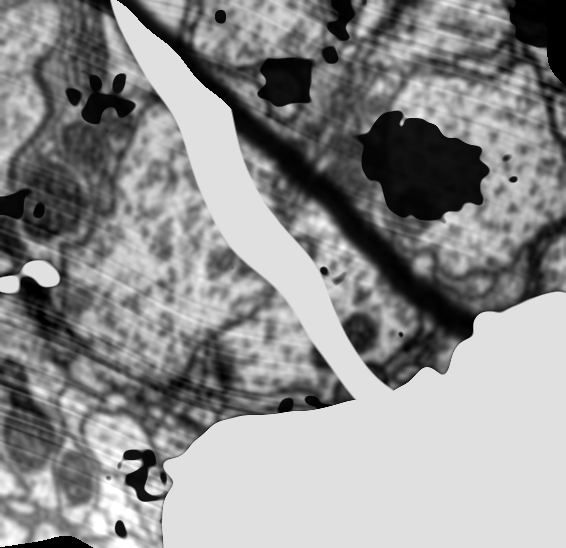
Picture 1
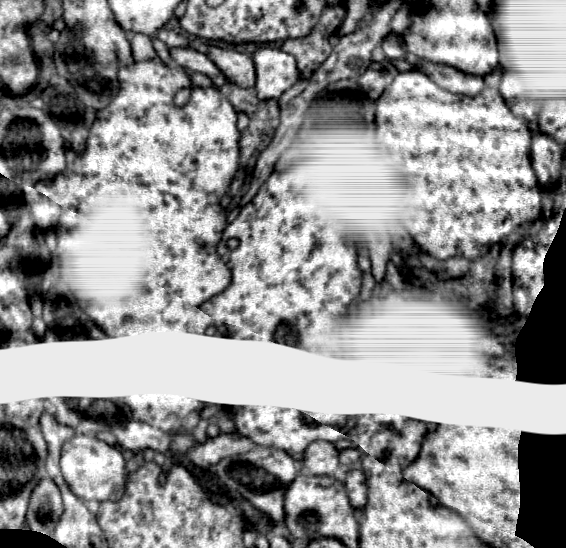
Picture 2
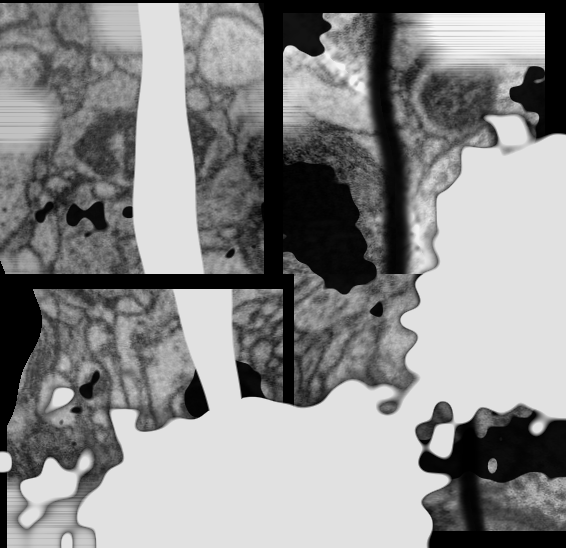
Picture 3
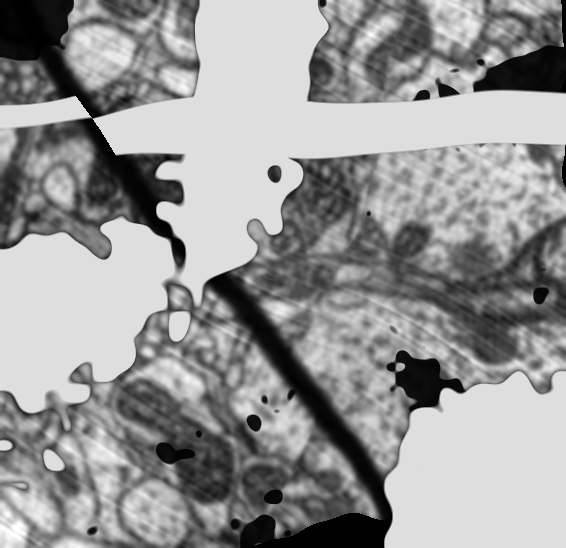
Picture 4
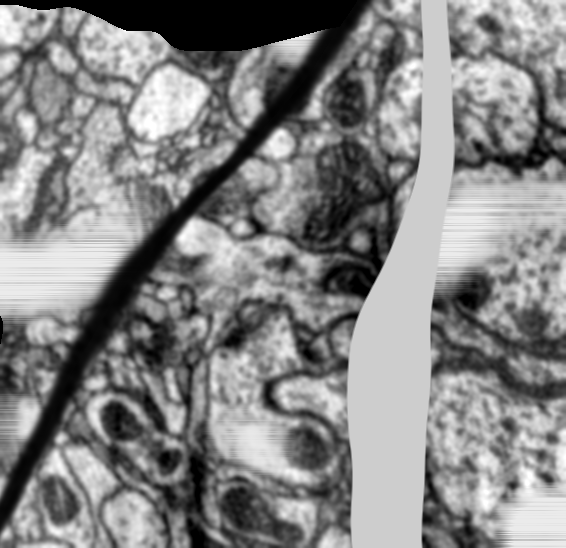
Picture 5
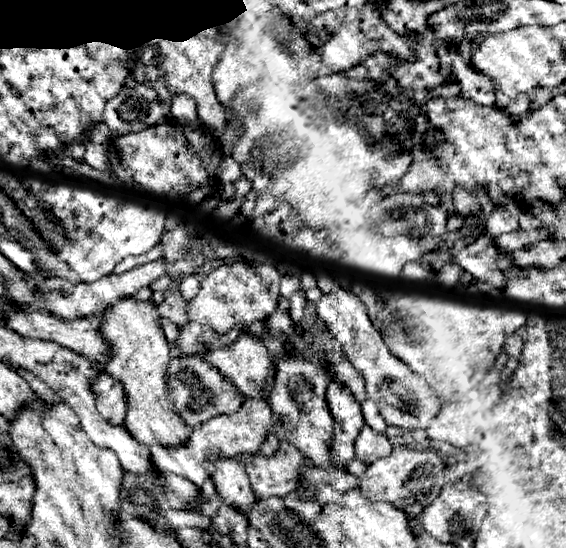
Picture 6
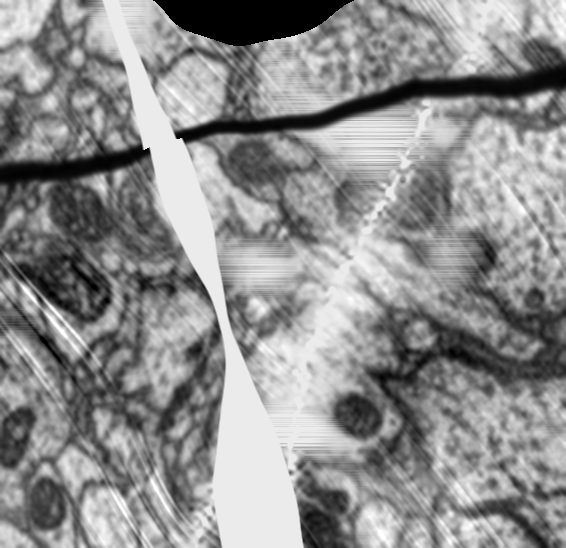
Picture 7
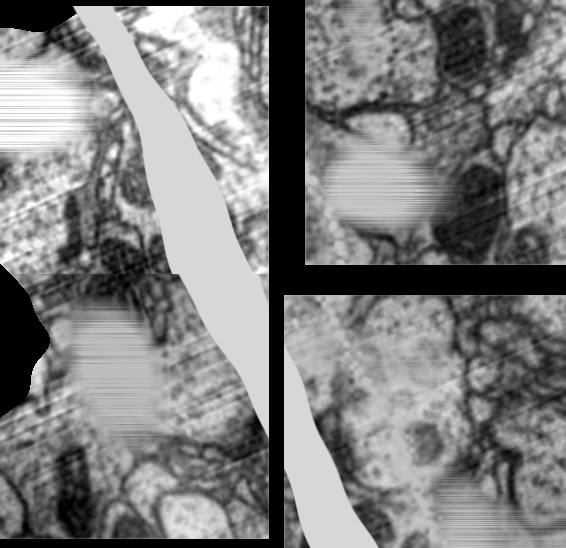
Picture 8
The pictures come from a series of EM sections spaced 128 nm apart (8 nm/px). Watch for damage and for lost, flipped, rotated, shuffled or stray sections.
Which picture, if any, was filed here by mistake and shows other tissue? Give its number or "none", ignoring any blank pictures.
6

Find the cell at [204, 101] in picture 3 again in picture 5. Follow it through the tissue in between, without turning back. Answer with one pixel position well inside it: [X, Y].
[142, 149]

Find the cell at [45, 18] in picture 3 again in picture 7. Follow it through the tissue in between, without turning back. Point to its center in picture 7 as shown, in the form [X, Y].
[4, 98]

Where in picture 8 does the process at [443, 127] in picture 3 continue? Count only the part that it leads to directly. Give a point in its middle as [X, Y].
[522, 89]

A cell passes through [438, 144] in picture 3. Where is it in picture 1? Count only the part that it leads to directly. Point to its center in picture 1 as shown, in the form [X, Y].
[377, 99]

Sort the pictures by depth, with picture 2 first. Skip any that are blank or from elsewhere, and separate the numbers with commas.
2, 1, 8, 7, 5, 4, 3

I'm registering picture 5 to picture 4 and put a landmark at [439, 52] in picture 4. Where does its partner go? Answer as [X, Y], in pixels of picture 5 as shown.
[492, 152]

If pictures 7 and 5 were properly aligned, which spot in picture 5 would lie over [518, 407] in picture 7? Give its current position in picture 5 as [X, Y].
[539, 431]

